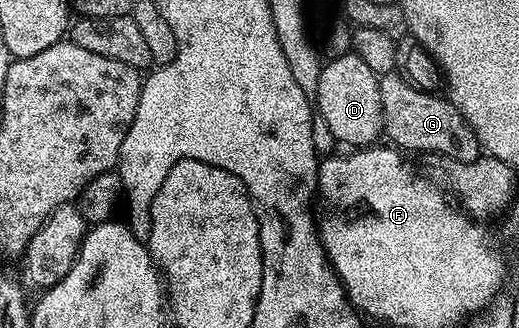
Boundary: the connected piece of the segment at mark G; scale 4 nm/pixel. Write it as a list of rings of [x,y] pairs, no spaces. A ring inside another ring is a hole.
[[[398,73],[381,76],[378,84],[380,105],[384,109],[384,135],[393,146],[406,153],[423,151],[426,155],[443,155],[446,161],[455,163],[471,163],[483,154],[483,144],[458,106],[445,94],[416,89]]]

